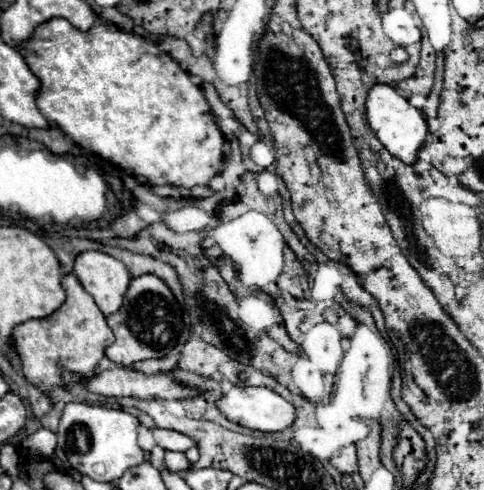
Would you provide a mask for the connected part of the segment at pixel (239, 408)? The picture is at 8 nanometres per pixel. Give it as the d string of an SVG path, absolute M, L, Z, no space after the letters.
M234 385L230 391L222 393L222 397L216 401L216 407L232 423L238 423L242 427L248 427L252 431L262 431L262 433L284 431L294 421L294 407L268 387L240 387L240 385Z

